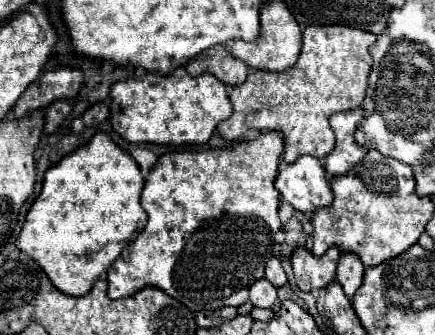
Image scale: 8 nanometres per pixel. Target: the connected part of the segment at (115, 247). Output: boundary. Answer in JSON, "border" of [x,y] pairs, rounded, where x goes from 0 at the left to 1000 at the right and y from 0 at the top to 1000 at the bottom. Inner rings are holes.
{"border":[[[225,394],[198,436],[147,466],[129,496],[106,507],[97,573],[60,645],[55,681],[37,710],[37,734],[92,788],[138,872],[193,884],[230,818],[257,794],[299,704],[317,687],[317,657],[331,639],[322,615],[326,555],[331,525],[322,519],[313,478],[276,448],[239,394]]]}

